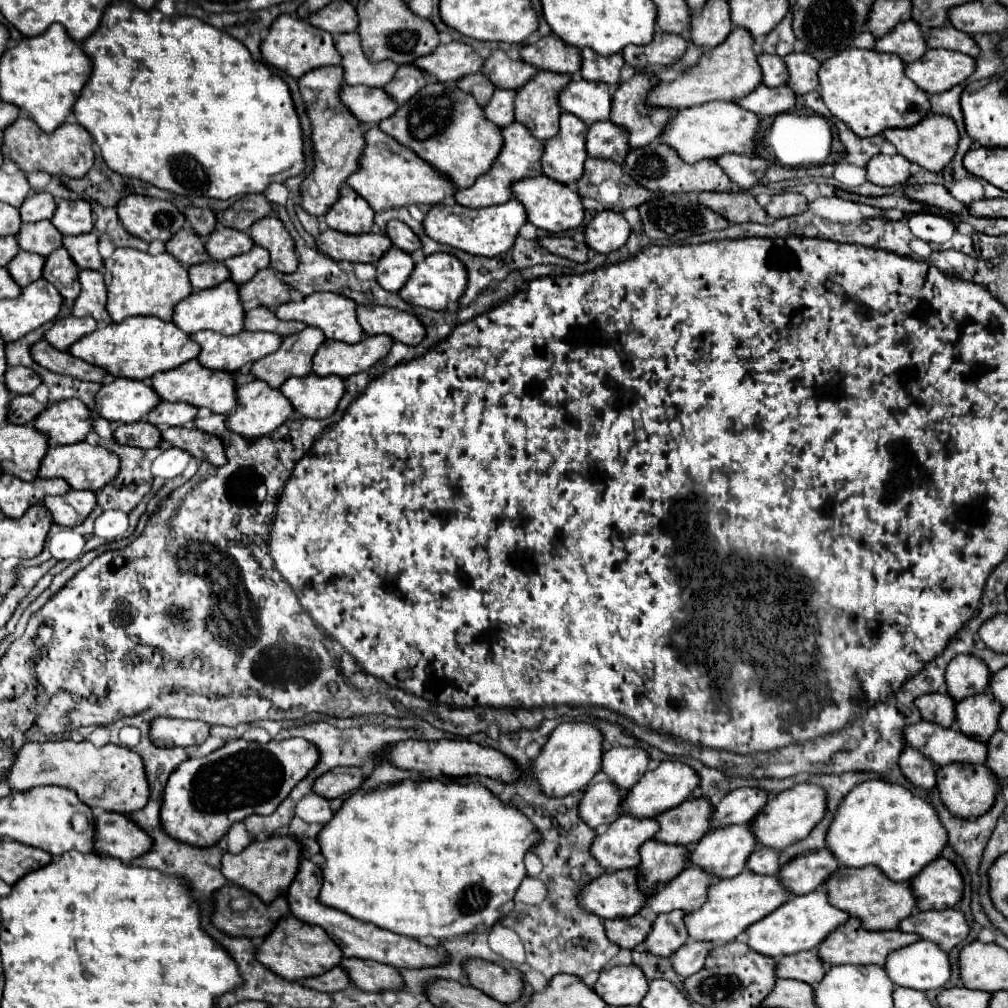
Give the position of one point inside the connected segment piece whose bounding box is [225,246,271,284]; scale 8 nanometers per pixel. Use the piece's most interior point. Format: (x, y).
(243, 267)

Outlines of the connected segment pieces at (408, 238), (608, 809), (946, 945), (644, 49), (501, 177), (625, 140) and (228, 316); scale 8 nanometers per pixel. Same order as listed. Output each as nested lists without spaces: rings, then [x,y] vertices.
[[[391,220],[389,224],[387,224],[387,232],[385,232],[391,240],[393,240],[393,244],[397,246],[397,248],[401,248],[403,252],[409,252],[409,254],[413,254],[413,252],[417,252],[417,250],[421,250],[423,248],[423,244],[421,244],[421,240],[415,236],[415,232],[407,226],[407,224],[403,224],[403,222],[399,222],[399,220]]]
[[[599,782],[599,784],[589,784],[583,790],[577,812],[579,818],[589,828],[597,830],[599,826],[609,826],[613,820],[617,820],[619,804],[621,804],[621,794],[617,792],[617,788],[613,788],[613,784],[609,782]]]
[[[947,908],[947,910],[915,912],[905,920],[901,920],[897,930],[913,932],[923,940],[929,940],[937,944],[941,950],[949,952],[953,946],[957,946],[961,940],[967,938],[969,926],[959,910]]]
[[[655,32],[653,42],[645,46],[627,46],[623,50],[623,58],[635,70],[655,68],[655,66],[669,66],[683,58],[687,42],[679,34]]]
[[[509,124],[503,128],[503,138],[505,138],[505,144],[503,144],[503,150],[501,154],[497,156],[497,160],[493,162],[491,170],[483,176],[477,178],[477,182],[471,186],[471,188],[465,188],[465,190],[459,190],[455,200],[467,208],[485,208],[485,206],[495,206],[495,204],[505,204],[513,198],[513,184],[523,180],[523,178],[529,178],[529,176],[541,176],[543,174],[543,168],[541,168],[541,158],[543,158],[543,152],[545,152],[545,144],[541,140],[537,140],[531,130],[525,126],[525,124]]]
[[[597,122],[587,130],[587,154],[599,160],[613,160],[625,166],[625,158],[631,152],[627,128],[613,122]]]
[[[225,280],[213,288],[205,288],[199,292],[193,292],[181,304],[177,304],[173,312],[173,322],[187,334],[199,332],[199,330],[215,330],[221,334],[239,334],[245,330],[245,308],[239,298],[239,286],[233,280]]]

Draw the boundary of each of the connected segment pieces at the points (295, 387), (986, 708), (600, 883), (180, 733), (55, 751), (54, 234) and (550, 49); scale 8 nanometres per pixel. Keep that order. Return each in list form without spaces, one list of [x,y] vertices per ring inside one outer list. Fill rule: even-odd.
[[[309,374],[305,378],[289,378],[279,390],[289,398],[299,414],[321,420],[335,412],[345,394],[345,384],[337,376]]]
[[[983,692],[981,696],[973,696],[955,704],[955,726],[961,734],[985,742],[997,730],[999,714],[1001,704],[997,704],[989,692]]]
[[[637,870],[605,872],[579,892],[579,906],[603,920],[625,918],[641,910],[645,894],[637,888]]]
[[[155,718],[151,722],[151,740],[161,746],[201,746],[211,726],[201,720],[179,720],[179,718]]]
[[[89,740],[73,742],[25,742],[13,758],[13,766],[7,772],[7,784],[13,790],[29,790],[33,786],[53,784],[65,786],[77,792],[79,800],[87,806],[99,806],[103,810],[129,814],[143,808],[149,800],[149,786],[143,772],[141,758],[129,748],[117,744],[105,744],[97,748]]]
[[[51,220],[23,224],[17,238],[21,250],[35,252],[41,256],[49,256],[53,250],[63,246],[63,234],[53,226]]]
[[[555,34],[541,38],[535,44],[529,44],[521,50],[521,58],[541,70],[551,70],[551,72],[567,72],[567,74],[577,74],[581,68],[581,50],[565,44],[561,38]]]

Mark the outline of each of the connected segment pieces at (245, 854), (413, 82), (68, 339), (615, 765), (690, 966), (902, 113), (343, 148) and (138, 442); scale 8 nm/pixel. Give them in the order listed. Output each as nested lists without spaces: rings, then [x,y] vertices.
[[[293,836],[285,838],[267,838],[267,840],[253,840],[243,852],[239,854],[225,854],[221,860],[221,872],[223,876],[255,896],[259,896],[265,904],[273,902],[275,898],[283,896],[293,882],[301,858],[301,844]]]
[[[401,64],[395,72],[395,78],[385,86],[385,92],[403,106],[417,90],[421,90],[427,84],[425,72],[417,68],[415,64]]]
[[[69,316],[65,320],[57,320],[55,326],[51,326],[45,332],[45,340],[59,350],[69,350],[69,346],[73,346],[83,336],[91,334],[95,328],[97,328],[97,322],[93,318]]]
[[[611,748],[603,754],[601,770],[625,794],[649,768],[649,754],[643,748]]]
[[[687,942],[683,944],[671,958],[671,966],[673,970],[681,976],[681,978],[687,978],[691,974],[697,974],[703,964],[705,964],[705,956],[709,954],[709,948],[713,944],[697,944],[697,942]]]
[[[847,48],[845,52],[829,58],[823,62],[819,70],[821,82],[821,96],[833,116],[841,118],[857,136],[875,136],[889,128],[911,128],[919,124],[925,116],[931,114],[931,96],[921,90],[915,82],[911,82],[905,74],[905,62],[897,54],[877,52],[877,50],[861,50],[861,48]]]
[[[323,66],[307,72],[299,78],[301,94],[307,102],[307,112],[313,124],[313,144],[315,144],[315,170],[301,184],[303,208],[313,216],[325,216],[329,208],[339,198],[339,188],[347,178],[359,170],[359,160],[365,150],[365,126],[349,112],[341,102],[343,88],[343,68],[341,66]]]
[[[147,420],[131,422],[131,424],[119,424],[115,430],[117,442],[139,446],[139,448],[155,448],[161,444],[161,432],[157,426],[149,424]]]

